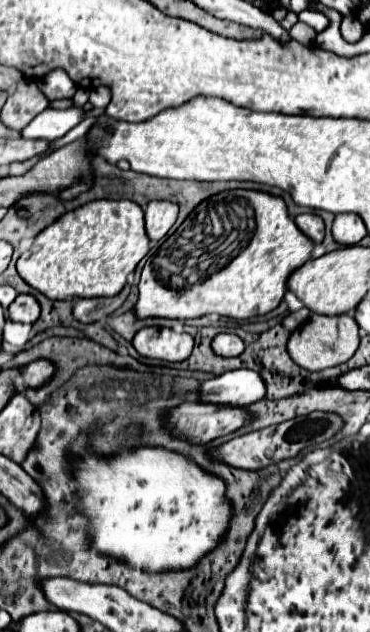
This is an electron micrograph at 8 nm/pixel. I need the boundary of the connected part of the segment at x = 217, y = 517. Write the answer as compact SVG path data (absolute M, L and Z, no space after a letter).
M140 447L140 449L134 449L134 451L120 451L116 453L114 457L110 459L96 459L92 455L86 455L82 459L82 463L78 465L78 473L76 473L76 483L86 489L86 505L82 507L82 513L90 519L90 537L92 537L92 545L96 551L100 553L106 553L114 559L122 559L126 561L128 565L134 565L134 567L144 567L146 571L176 571L176 569L188 569L192 567L194 563L198 563L206 553L210 553L218 543L220 539L224 537L226 529L228 529L228 519L230 519L230 501L226 499L226 485L222 479L218 477L212 477L208 473L204 473L196 463L192 463L190 459L186 459L184 455L180 453L172 453L172 451L166 451L166 449L158 449L158 447Z

